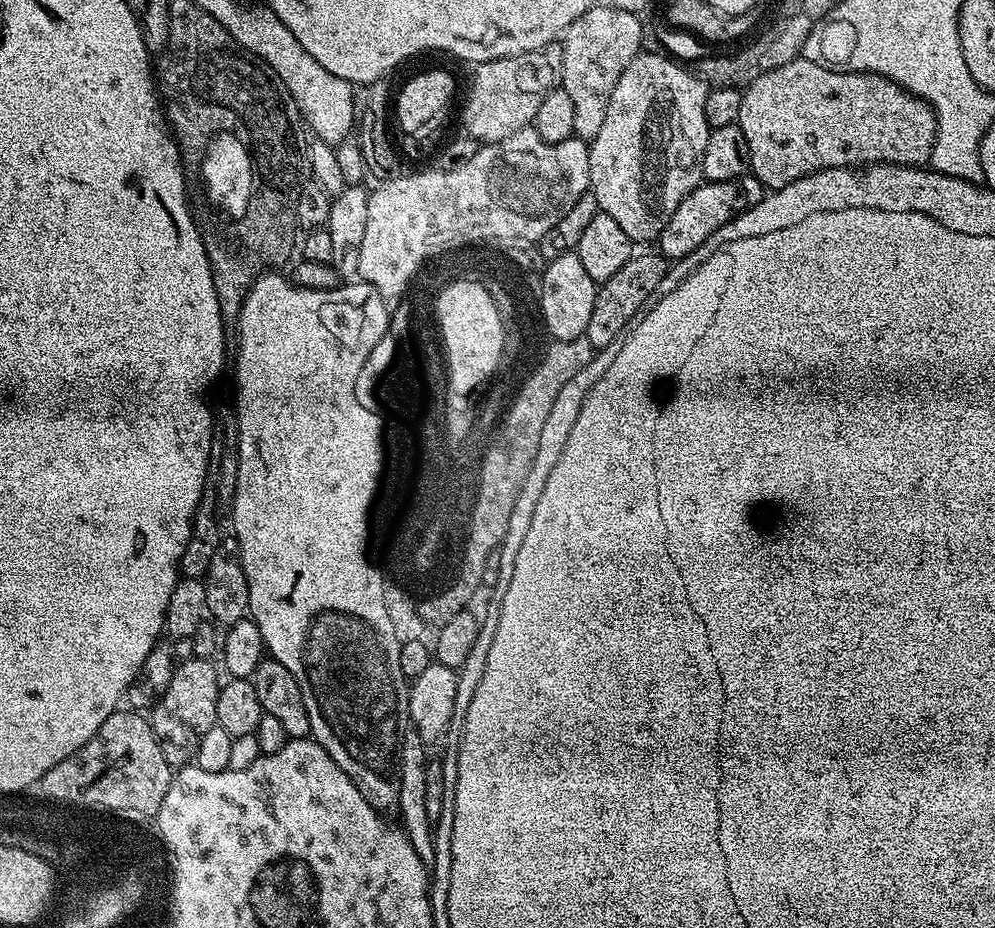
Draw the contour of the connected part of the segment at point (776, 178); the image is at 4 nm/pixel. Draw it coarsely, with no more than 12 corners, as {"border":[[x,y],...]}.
{"border":[[803,58],[743,89],[748,167],[924,166],[936,116],[877,72]]}

